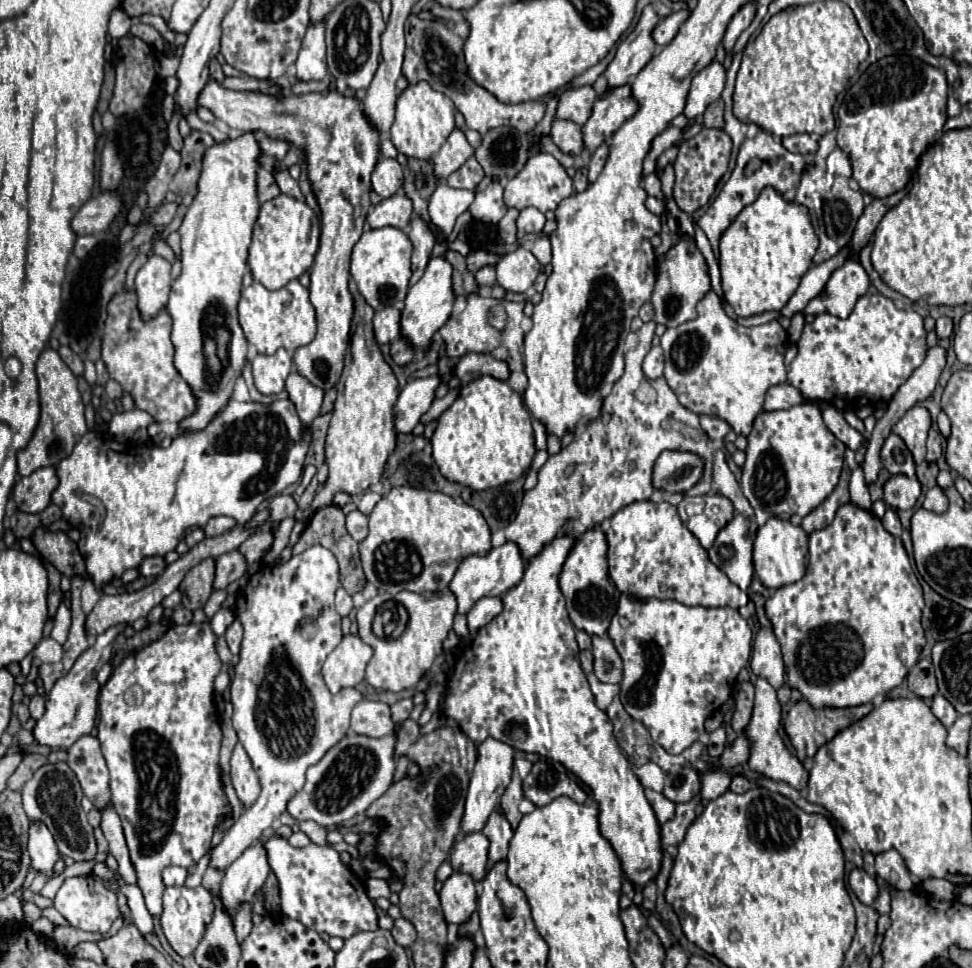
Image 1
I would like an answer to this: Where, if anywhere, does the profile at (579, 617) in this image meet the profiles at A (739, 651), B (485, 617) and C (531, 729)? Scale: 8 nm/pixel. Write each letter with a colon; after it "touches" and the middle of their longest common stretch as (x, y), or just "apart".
A: touches (614, 613)
B: apart
C: touches (560, 586)

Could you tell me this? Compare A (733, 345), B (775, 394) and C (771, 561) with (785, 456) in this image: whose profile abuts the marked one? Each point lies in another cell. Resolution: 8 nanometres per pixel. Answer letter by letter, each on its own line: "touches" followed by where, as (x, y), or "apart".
A: touches (753, 423)
B: touches (783, 409)
C: touches (782, 516)

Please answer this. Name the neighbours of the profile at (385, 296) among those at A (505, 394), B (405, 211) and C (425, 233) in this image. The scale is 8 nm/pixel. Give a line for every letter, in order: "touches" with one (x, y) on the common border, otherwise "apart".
A: apart
B: touches (388, 225)
C: touches (410, 258)

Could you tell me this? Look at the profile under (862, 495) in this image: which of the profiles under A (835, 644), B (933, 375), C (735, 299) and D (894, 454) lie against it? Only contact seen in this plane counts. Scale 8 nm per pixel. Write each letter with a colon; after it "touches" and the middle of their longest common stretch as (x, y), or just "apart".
A: touches (858, 506)
B: touches (864, 476)
C: apart
D: apart

